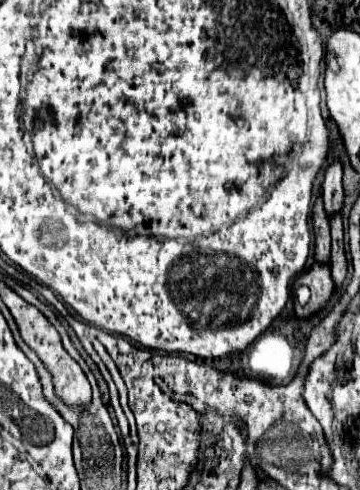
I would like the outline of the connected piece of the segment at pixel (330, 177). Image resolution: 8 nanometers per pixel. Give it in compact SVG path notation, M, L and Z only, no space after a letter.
M335 161L329 165L325 171L325 181L323 181L323 205L325 213L333 217L333 213L339 213L343 209L343 185L341 185L341 163Z

